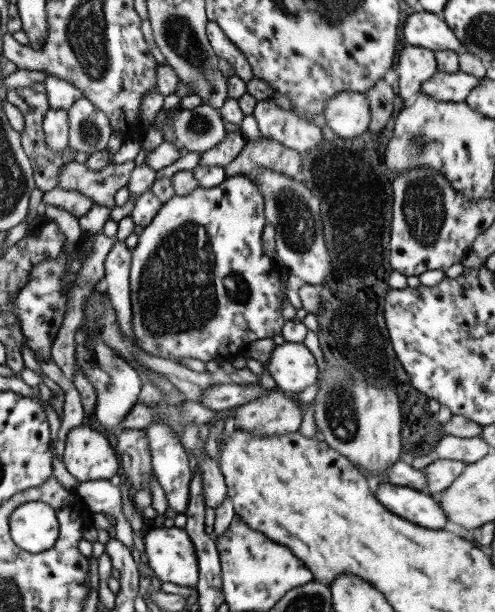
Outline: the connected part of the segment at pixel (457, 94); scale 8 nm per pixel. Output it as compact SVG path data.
M460 71L456 73L438 72L420 85L419 93L431 95L436 101L462 102L478 80L478 77Z

